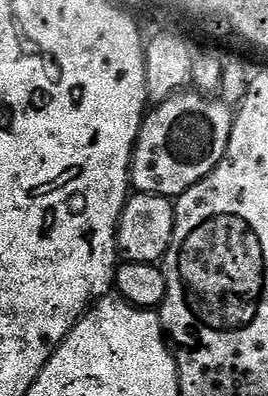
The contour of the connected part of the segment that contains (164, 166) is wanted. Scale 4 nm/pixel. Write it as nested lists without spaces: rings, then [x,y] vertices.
[[[182,91],[160,102],[146,116],[133,148],[129,183],[138,193],[176,199],[199,183],[223,159],[233,126],[232,108],[196,91]]]

